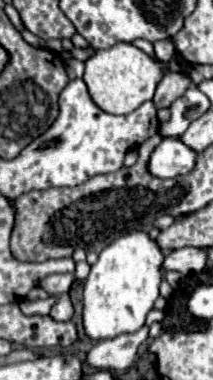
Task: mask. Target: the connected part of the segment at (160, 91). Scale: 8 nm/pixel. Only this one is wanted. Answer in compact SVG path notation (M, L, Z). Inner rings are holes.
M164 72L158 88L156 88L156 94L154 94L154 102L158 108L164 108L164 106L170 106L176 98L180 98L188 86L192 84L192 78L188 74L182 74L182 72Z

